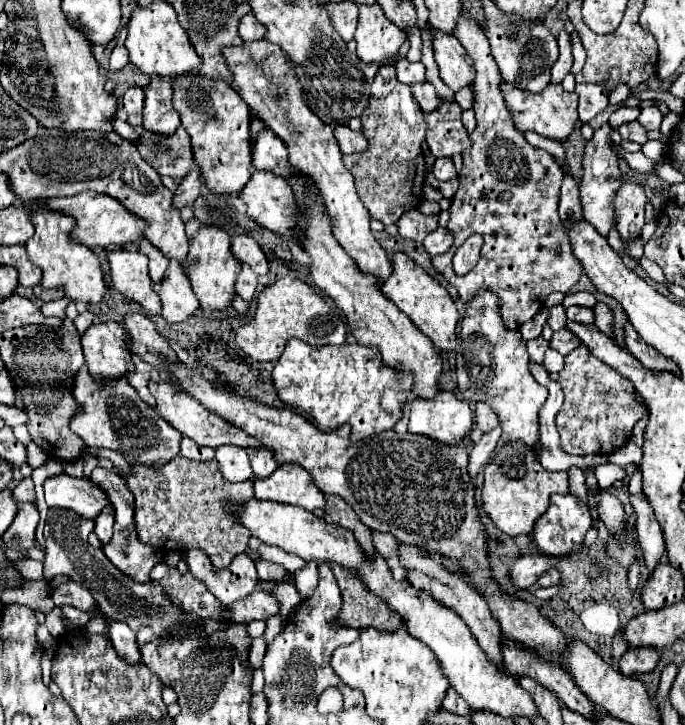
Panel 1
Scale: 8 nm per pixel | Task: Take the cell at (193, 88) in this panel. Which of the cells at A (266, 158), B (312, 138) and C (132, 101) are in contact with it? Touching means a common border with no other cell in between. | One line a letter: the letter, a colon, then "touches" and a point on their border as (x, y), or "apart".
A: touches (251, 157)
B: touches (241, 97)
C: apart

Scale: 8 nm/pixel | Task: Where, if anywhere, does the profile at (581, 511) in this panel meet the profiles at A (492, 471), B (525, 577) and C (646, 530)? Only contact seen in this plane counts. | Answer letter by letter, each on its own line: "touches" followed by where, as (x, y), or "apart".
A: touches (546, 510)
B: touches (551, 555)
C: apart

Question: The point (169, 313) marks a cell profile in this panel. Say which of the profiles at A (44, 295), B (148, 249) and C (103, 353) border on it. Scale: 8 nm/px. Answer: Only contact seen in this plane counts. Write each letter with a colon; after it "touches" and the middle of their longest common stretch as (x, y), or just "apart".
A: apart
B: touches (163, 273)
C: apart

